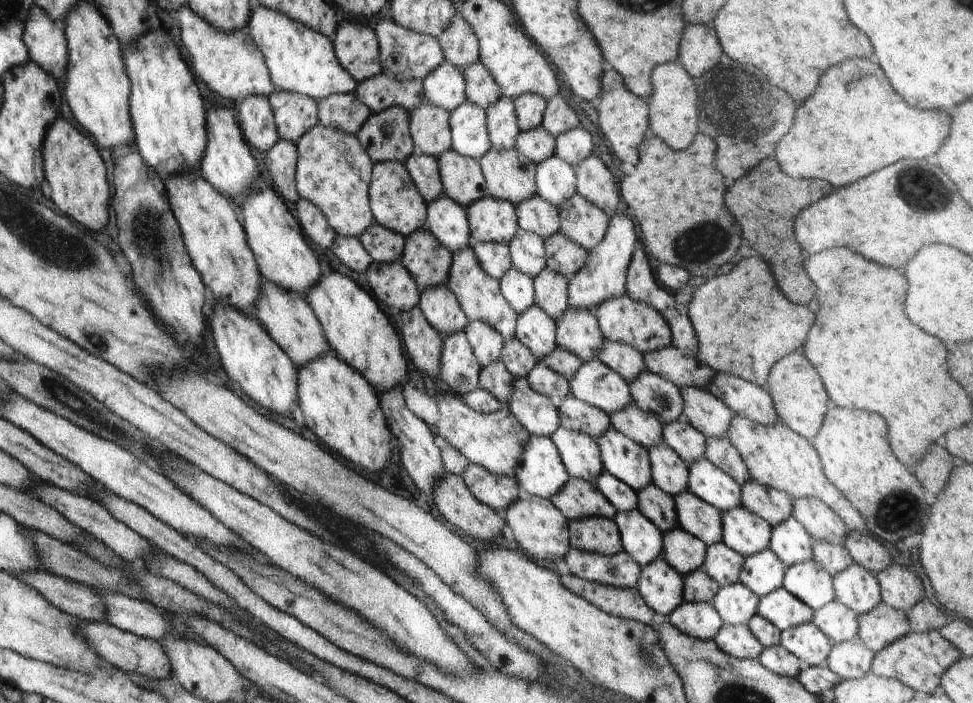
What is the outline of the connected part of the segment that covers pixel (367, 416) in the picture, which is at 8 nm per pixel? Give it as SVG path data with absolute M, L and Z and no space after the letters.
M332 350L297 368L297 408L302 410L306 426L324 444L344 458L376 472L390 460L393 436L374 387Z

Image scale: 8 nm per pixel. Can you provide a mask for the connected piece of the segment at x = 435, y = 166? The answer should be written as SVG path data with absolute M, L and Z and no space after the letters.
M412 154L405 158L404 163L412 182L426 203L432 202L443 194L438 158Z

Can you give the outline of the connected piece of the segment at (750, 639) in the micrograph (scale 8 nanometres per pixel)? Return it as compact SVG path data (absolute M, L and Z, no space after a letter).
M744 623L723 624L713 639L718 648L737 659L757 660L763 649L762 644Z

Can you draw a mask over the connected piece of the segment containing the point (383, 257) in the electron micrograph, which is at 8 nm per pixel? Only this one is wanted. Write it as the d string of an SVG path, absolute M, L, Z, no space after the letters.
M376 222L366 228L359 239L368 254L379 263L400 259L406 244L405 238L399 232L394 232Z

